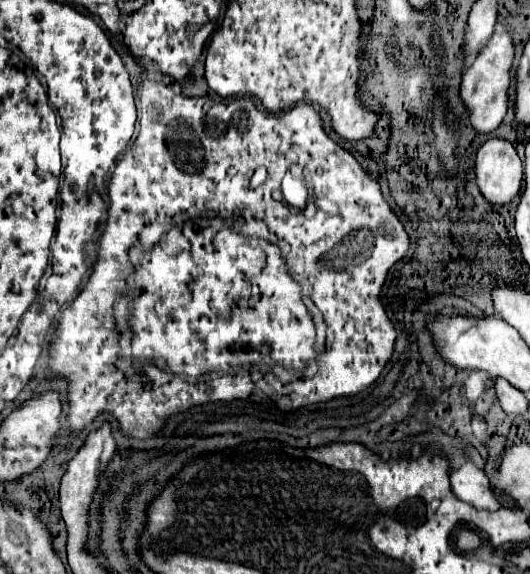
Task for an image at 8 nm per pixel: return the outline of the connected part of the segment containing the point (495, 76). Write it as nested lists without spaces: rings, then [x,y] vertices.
[[[496,32],[488,46],[480,52],[480,56],[474,58],[474,62],[466,68],[462,76],[460,86],[460,98],[468,110],[470,126],[478,134],[490,134],[494,132],[502,118],[506,116],[506,104],[508,104],[508,88],[510,88],[510,64],[514,58],[512,38],[508,32]]]

